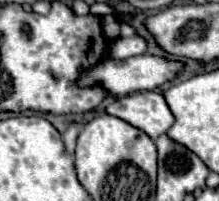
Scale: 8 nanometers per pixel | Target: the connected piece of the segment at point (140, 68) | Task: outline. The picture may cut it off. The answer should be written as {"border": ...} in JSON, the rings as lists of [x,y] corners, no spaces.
{"border":[[[141,54],[141,56],[127,58],[127,60],[103,60],[103,62],[99,62],[95,68],[91,68],[91,72],[83,74],[81,86],[101,84],[101,86],[107,88],[113,96],[125,96],[125,94],[141,92],[141,90],[157,90],[157,88],[161,88],[165,82],[175,80],[177,74],[179,74],[183,68],[185,68],[185,64],[179,62],[179,60],[169,60],[169,58],[153,56],[153,54]]]}

